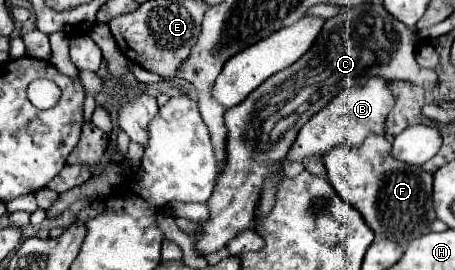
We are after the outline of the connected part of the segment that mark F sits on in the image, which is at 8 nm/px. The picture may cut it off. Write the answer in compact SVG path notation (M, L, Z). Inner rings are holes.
M372 134L372 138L366 138L358 148L342 146L340 150L332 150L332 154L324 156L324 166L328 182L334 186L338 196L362 214L364 222L378 238L388 238L406 246L404 230L406 242L430 232L430 224L436 220L432 206L432 172L396 160L386 138Z

